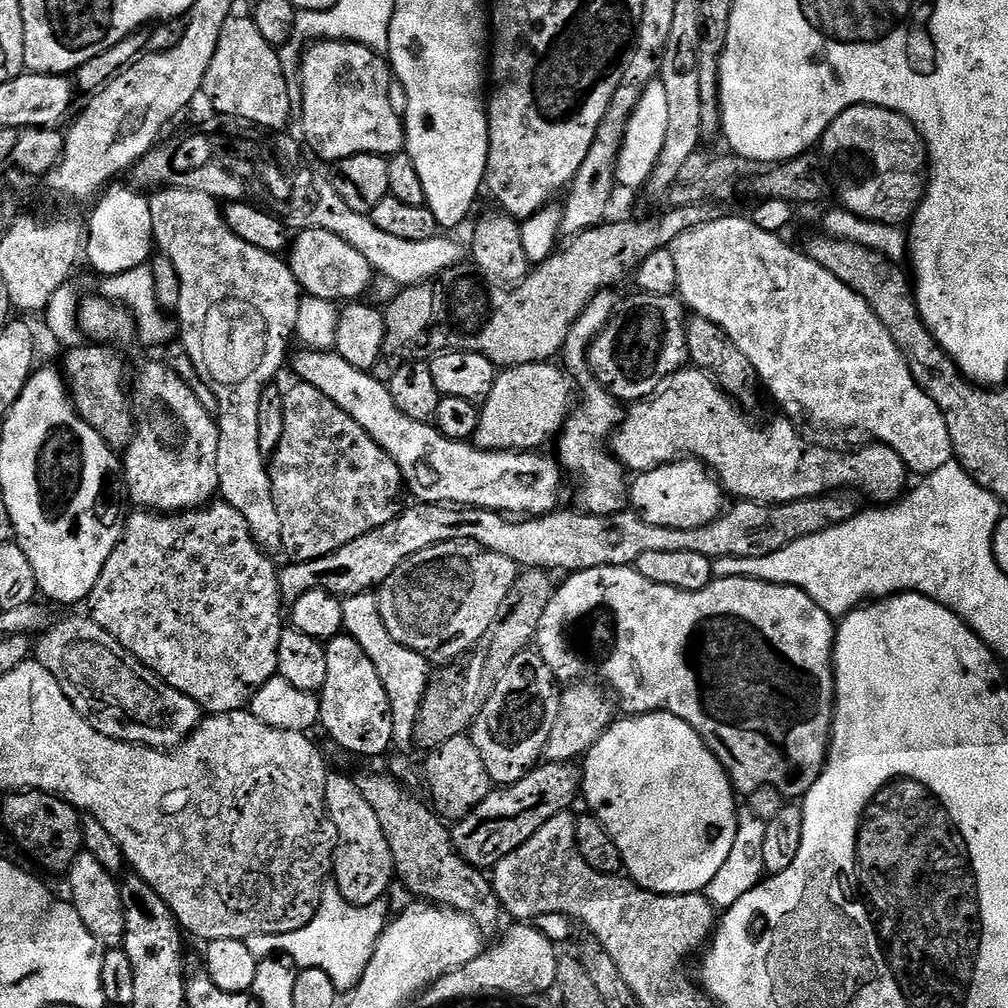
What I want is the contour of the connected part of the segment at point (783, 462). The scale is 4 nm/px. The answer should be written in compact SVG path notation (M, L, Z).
M695 366L681 368L663 381L655 396L635 401L629 408L632 409L623 413L616 431L610 437L610 452L632 474L653 472L661 464L674 464L677 460L691 458L700 461L714 473L721 489L729 497L736 496L732 498L737 501L757 500L759 504L798 502L798 498L825 496L827 492L849 488L861 497L864 495L876 500L872 502L877 505L891 506L905 495L909 487L910 470L894 449L879 442L868 442L865 448L857 452L835 452L832 448L823 448L820 444L803 440L788 420L780 420L769 428L759 428L740 413L743 411L732 397L708 373Z

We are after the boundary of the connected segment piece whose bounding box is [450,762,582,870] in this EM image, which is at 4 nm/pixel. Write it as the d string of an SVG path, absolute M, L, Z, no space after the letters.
M541 763L518 782L497 787L475 810L455 821L450 828L452 845L467 864L491 870L506 854L514 854L518 846L534 838L550 818L569 811L581 788L582 772L575 763Z

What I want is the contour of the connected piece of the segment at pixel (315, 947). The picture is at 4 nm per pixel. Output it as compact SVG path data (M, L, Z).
M328 886L323 889L320 903L309 924L290 934L255 936L247 941L247 946L254 954L279 954L291 960L297 969L320 968L330 974L337 993L348 994L362 978L374 954L374 946L390 919L386 905L384 900L375 900L359 908L346 902L335 886Z

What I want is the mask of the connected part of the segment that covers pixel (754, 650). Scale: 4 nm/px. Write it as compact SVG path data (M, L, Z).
M602 566L594 570L582 570L571 573L565 580L568 581L561 588L559 585L553 591L550 602L540 616L534 637L535 651L539 652L557 681L595 681L605 689L612 688L611 695L614 700L616 695L615 703L620 703L628 714L662 711L682 718L682 722L693 728L716 755L737 793L751 794L759 788L773 788L785 798L800 798L810 790L810 786L819 778L820 771L824 768L824 759L828 756L834 703L832 644L836 641L837 625L833 617L828 616L826 610L822 610L822 606L815 604L805 592L794 586L751 580L745 576L721 576L697 592L650 582L650 578L642 578L642 574L638 574L634 566Z

